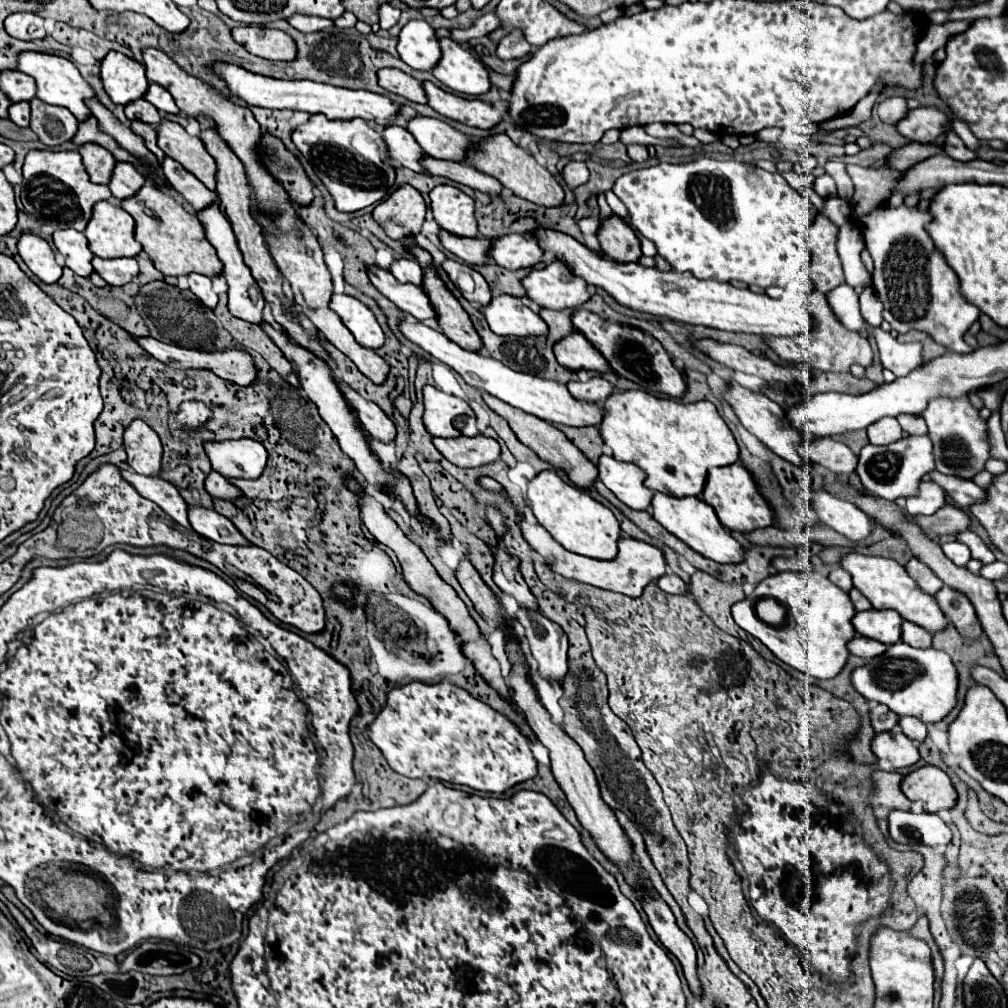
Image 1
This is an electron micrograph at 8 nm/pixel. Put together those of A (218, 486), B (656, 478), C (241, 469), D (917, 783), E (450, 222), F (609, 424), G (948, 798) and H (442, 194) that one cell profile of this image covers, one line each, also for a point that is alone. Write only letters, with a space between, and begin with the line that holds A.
A
B F
C
D G
E H

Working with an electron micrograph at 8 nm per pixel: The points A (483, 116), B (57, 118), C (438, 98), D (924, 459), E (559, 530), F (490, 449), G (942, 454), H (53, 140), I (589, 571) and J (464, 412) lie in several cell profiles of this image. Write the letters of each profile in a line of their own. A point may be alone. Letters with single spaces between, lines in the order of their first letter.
A C
B H
D
E
F
G
I
J

